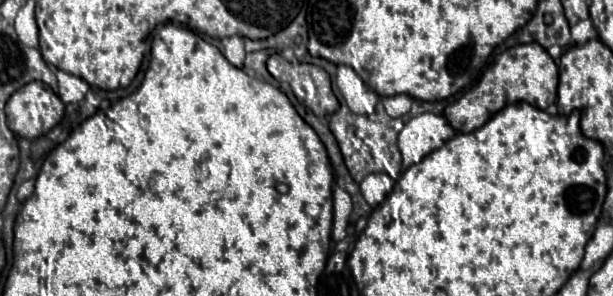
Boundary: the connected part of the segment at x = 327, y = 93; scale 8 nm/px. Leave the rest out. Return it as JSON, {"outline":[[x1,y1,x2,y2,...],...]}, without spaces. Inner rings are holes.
{"outline":[[272,54,268,58,268,72,276,80,288,80,294,96,316,116,332,114,338,108,338,100,324,68,314,64,292,64,280,54]]}

